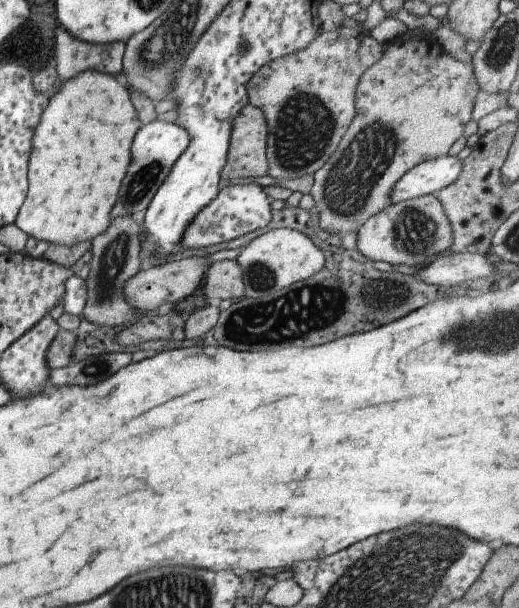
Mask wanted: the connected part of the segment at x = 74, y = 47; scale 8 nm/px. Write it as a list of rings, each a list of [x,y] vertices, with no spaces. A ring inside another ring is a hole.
[[[61,26],[55,29],[53,66],[59,81],[75,78],[75,74],[91,70],[119,78],[122,74],[124,42],[111,44],[87,44],[75,40]]]

